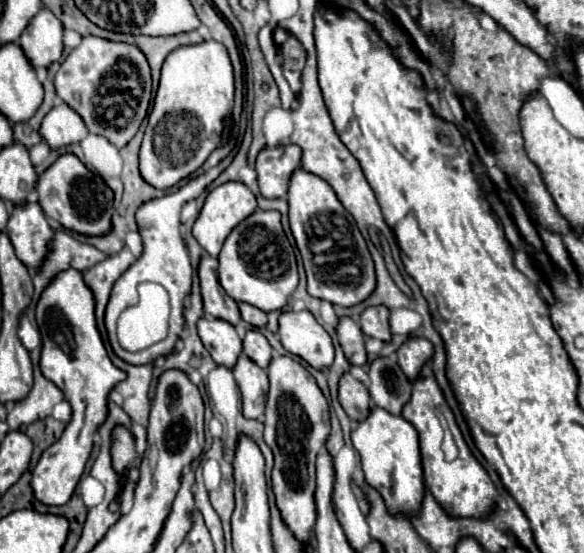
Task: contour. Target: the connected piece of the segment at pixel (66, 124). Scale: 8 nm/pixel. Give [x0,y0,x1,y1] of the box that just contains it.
[39,103,89,149]

